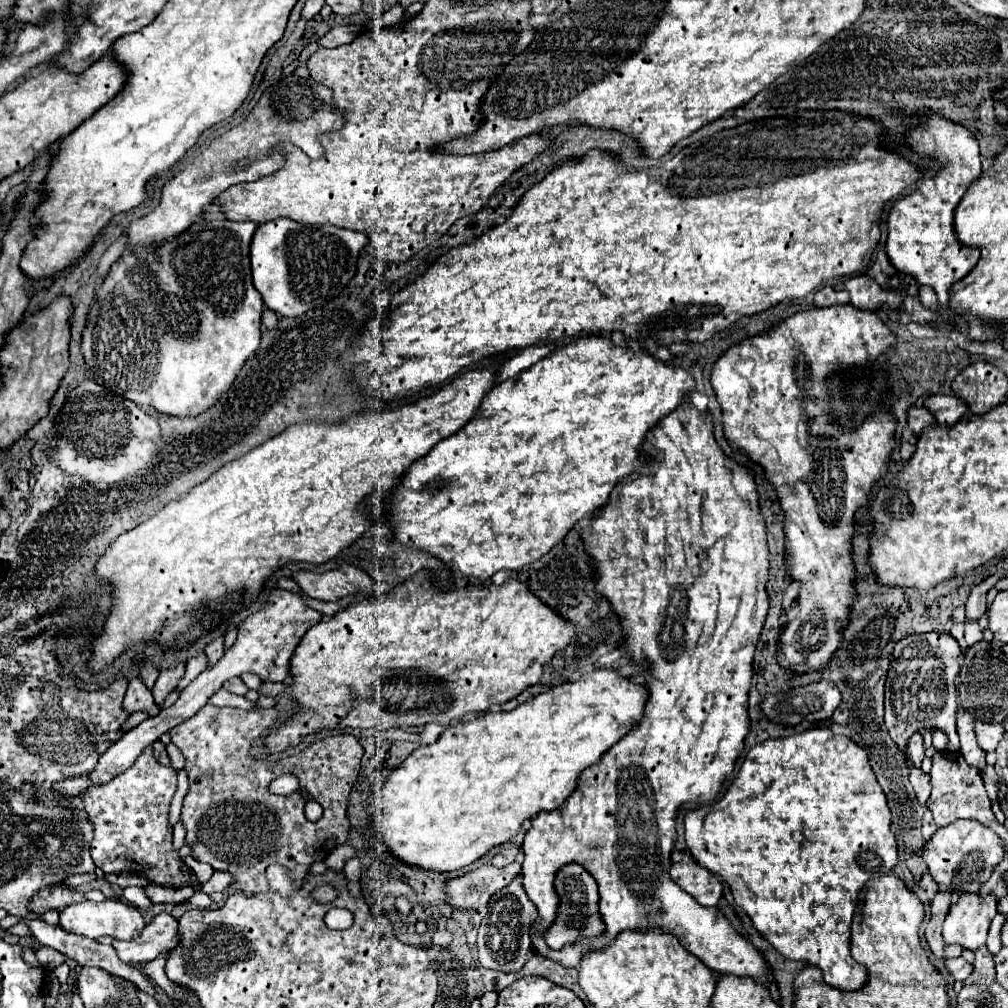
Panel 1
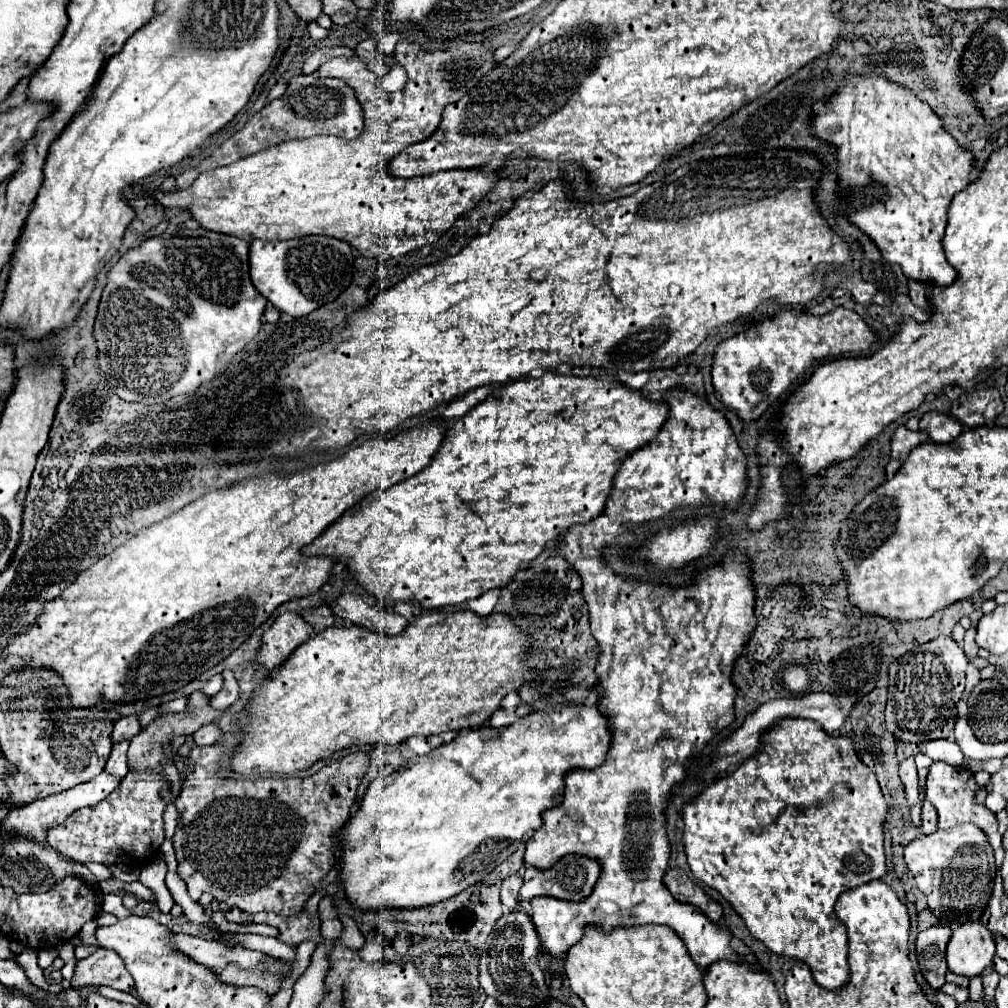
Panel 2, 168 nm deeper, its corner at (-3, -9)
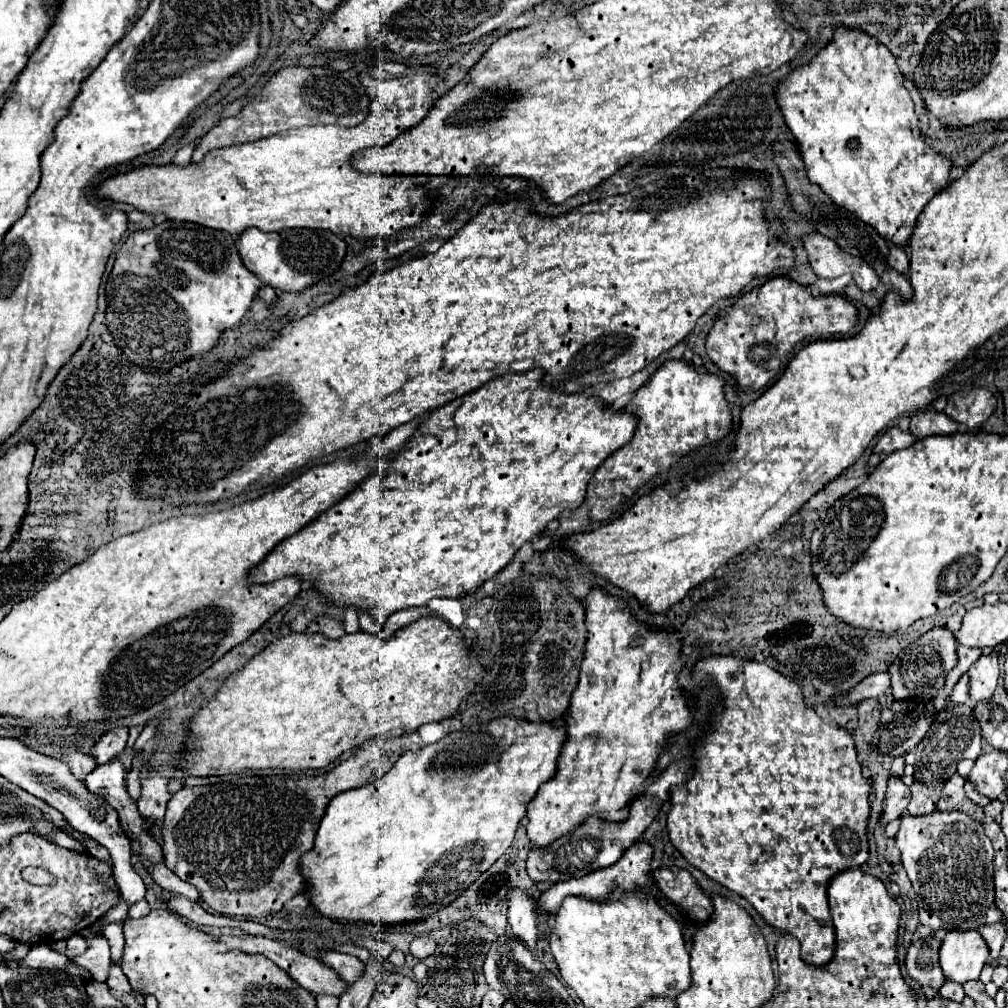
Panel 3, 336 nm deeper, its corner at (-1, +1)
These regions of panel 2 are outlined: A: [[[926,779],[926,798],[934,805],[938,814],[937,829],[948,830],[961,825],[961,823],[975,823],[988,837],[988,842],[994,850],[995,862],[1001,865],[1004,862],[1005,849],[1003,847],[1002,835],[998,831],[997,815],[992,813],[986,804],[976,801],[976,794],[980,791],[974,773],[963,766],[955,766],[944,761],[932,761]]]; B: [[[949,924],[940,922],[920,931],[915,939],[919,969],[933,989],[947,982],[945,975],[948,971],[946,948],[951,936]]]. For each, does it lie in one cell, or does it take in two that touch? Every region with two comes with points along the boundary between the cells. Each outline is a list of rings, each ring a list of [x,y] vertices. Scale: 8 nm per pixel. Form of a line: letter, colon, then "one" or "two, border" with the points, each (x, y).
A: one
B: one

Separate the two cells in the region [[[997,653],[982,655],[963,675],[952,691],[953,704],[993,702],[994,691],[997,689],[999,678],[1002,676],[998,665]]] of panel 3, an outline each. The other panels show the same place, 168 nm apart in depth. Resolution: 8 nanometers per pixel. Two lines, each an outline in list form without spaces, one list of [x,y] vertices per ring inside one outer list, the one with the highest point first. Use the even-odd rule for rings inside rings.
[[[997,653],[982,655],[968,668],[969,700],[974,705],[993,702],[994,691],[1002,676]]]
[[[968,674],[963,675],[962,678],[958,681],[958,684],[955,685],[955,688],[952,691],[951,701],[953,704],[959,703],[970,703],[969,700],[969,677]]]

